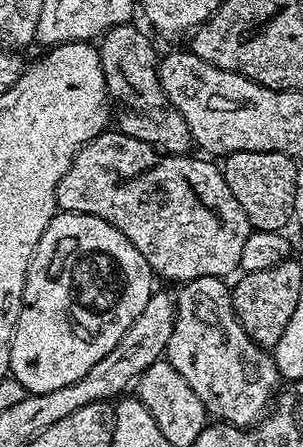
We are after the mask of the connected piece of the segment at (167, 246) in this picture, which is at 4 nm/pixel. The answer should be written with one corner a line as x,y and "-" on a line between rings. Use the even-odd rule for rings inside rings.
106,129
78,152
62,181
58,181
56,206
60,211
93,215
114,225
146,257
153,276
173,279
176,285
198,277
228,277
232,270
239,268
246,237
254,228
234,193
230,193
223,170
207,158
192,158
191,154
166,155
119,129

